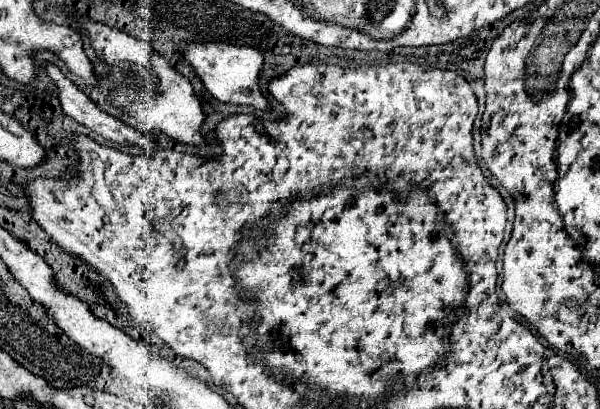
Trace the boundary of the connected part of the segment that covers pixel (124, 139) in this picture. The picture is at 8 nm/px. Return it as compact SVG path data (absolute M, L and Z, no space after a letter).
M47 63L45 65L47 77L55 83L57 87L57 97L59 103L65 111L65 115L73 117L75 121L79 121L81 125L89 127L91 131L99 133L101 137L115 141L115 143L127 143L127 145L143 145L143 147L153 147L155 145L155 137L151 135L143 135L139 131L135 131L133 127L125 125L123 121L111 117L109 113L101 111L83 91L79 91L61 71L57 65Z

